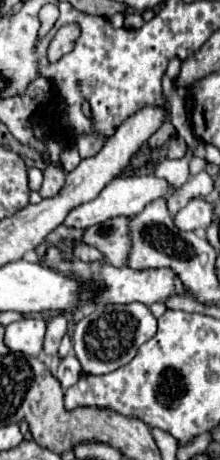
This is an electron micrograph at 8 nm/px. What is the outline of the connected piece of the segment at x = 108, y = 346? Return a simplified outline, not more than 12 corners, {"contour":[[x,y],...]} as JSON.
{"contour":[[140,302],[108,304],[72,334],[88,374],[126,366],[156,334]]}

